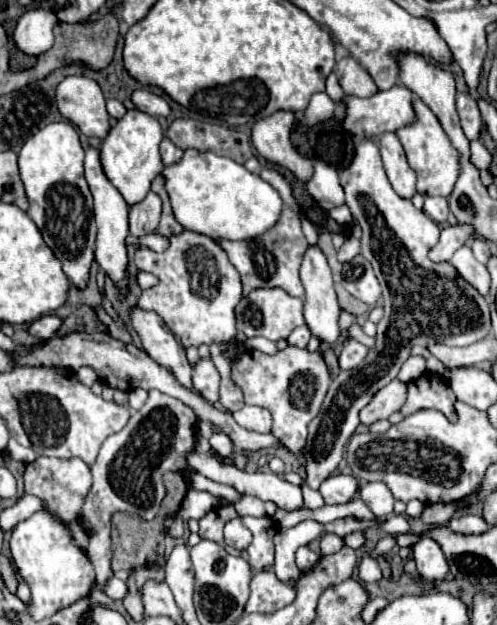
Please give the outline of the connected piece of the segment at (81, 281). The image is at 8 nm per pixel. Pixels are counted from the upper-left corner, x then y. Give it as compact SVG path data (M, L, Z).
M63 120L47 124L31 136L19 152L19 172L29 198L29 218L41 230L47 246L63 262L63 270L77 286L87 284L89 266L95 258L93 198L83 178L83 146L77 128Z

